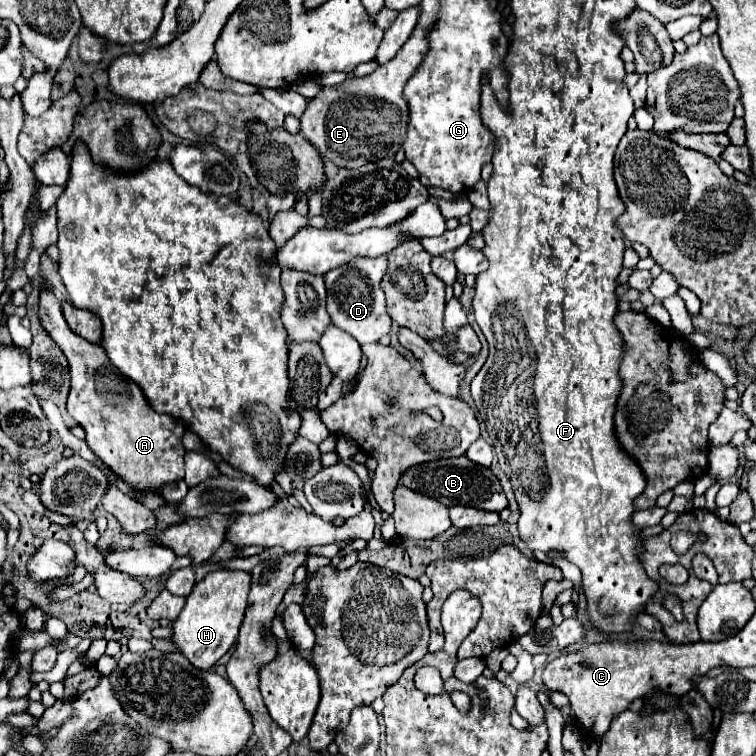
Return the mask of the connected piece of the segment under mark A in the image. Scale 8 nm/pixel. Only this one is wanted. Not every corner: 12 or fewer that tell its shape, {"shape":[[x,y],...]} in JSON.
{"shape":[[51,289],[41,325],[71,367],[69,415],[129,487],[185,477],[187,425],[157,413],[75,335]]}

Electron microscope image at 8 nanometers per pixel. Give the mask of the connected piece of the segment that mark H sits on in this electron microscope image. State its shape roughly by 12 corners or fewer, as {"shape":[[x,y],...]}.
{"shape":[[209,571],[173,623],[173,643],[211,669],[235,643],[251,573]]}

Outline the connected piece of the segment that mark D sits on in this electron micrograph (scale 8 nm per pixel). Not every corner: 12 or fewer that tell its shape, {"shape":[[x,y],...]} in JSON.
{"shape":[[389,253],[327,271],[327,313],[361,345],[391,331]]}

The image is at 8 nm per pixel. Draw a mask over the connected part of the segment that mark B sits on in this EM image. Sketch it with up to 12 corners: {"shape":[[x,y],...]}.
{"shape":[[457,459],[413,465],[399,485],[447,507],[501,513],[493,471]]}

